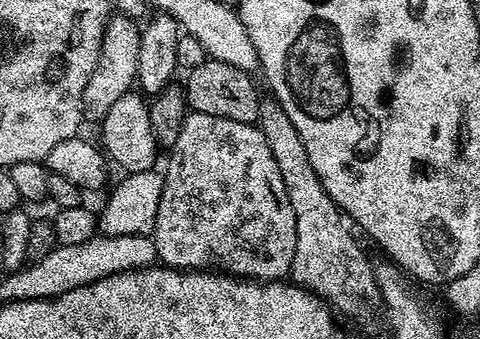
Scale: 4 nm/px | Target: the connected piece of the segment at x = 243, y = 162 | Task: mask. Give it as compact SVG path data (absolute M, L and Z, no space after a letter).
M189 111L184 117L178 140L170 147L172 157L168 160L168 169L163 169L164 185L161 202L158 203L157 218L151 233L156 247L157 261L165 268L181 270L219 270L229 276L239 276L246 280L261 282L280 282L292 271L294 262L294 246L296 245L296 219L294 210L290 210L290 198L286 198L286 185L282 182L282 173L278 171L278 162L274 162L274 154L270 154L270 146L266 146L266 138L260 133L256 124L234 122L230 118L218 118L214 114L202 114Z

